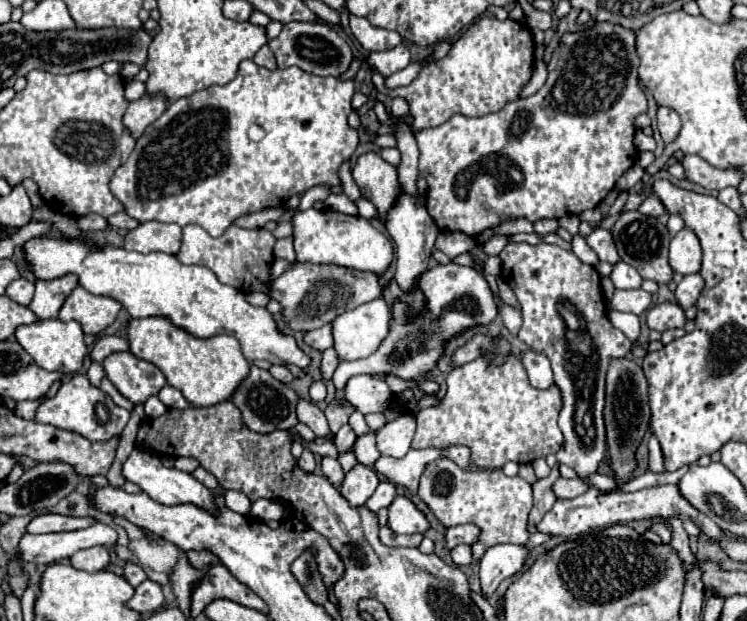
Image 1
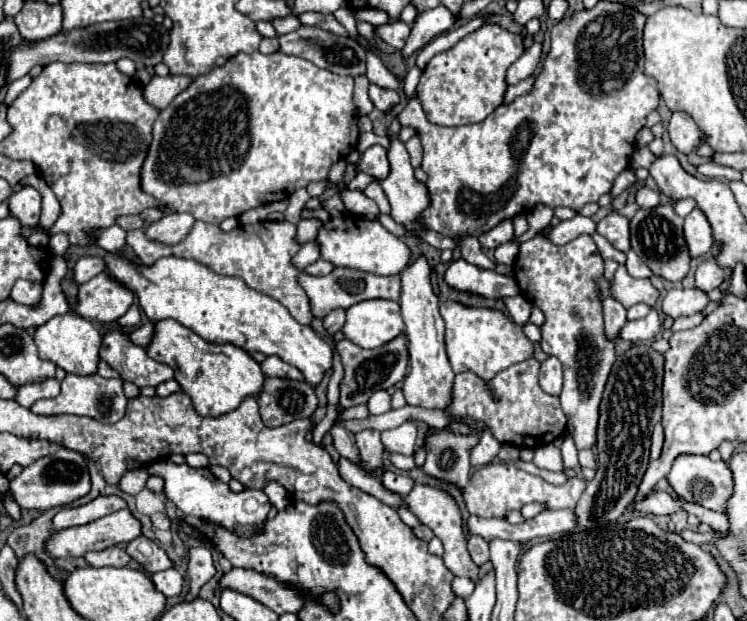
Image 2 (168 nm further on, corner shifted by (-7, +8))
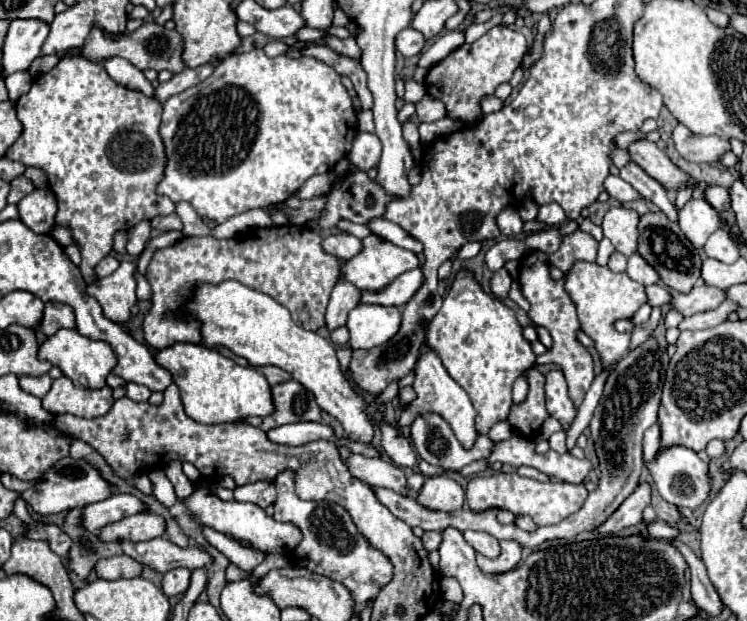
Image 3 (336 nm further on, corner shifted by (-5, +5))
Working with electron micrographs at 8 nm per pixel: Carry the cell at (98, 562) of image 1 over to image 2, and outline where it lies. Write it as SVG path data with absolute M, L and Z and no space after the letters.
M108 547L104 551L90 551L84 555L92 567L126 567L130 555L122 547Z

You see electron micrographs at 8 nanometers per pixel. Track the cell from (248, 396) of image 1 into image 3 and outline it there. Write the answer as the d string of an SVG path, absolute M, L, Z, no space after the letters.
M288 380L282 384L276 384L272 388L272 400L274 400L274 412L266 418L260 418L260 424L254 424L258 428L272 430L290 422L304 422L304 420L320 420L320 406L316 404L312 392L308 392L300 382Z

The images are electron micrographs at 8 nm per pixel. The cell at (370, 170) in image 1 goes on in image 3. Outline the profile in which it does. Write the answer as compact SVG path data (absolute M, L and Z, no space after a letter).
M358 132L354 138L354 144L352 144L352 150L348 154L348 160L354 162L360 170L368 172L370 168L378 166L380 152L382 152L382 144L376 134Z

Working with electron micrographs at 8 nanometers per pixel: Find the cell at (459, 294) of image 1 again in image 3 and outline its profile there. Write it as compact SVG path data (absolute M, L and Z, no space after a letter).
M506 268L498 270L498 272L496 272L496 274L490 278L490 290L492 290L492 294L494 294L496 298L504 300L504 298L508 296L508 290L510 290L510 282L512 282L512 278L510 278L508 270L506 270Z

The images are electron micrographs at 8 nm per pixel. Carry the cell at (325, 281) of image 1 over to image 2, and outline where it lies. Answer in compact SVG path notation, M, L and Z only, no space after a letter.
M336 267L326 277L312 277L312 275L300 273L298 279L300 279L300 285L304 287L304 291L310 299L312 313L320 319L326 317L336 307L348 309L348 307L352 307L360 301L366 301L366 299L392 299L392 301L400 299L400 275L380 277L380 275L372 275L372 273L362 273L362 271L354 271L354 269Z

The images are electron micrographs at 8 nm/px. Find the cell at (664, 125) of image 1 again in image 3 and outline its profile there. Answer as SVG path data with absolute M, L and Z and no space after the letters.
M678 124L672 132L676 150L688 162L716 162L720 154L730 150L730 142L720 140L718 136L700 136L690 132L684 124Z

